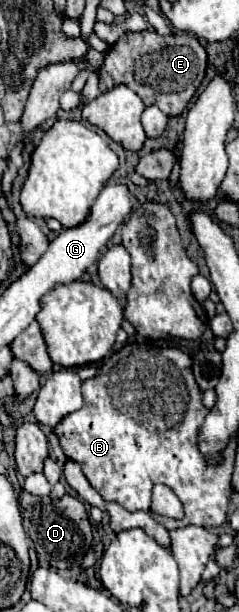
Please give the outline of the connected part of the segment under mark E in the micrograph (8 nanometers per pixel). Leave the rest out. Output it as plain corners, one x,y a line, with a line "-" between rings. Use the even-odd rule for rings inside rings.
126,31
106,53
106,61
100,69
100,91
124,83
136,91
146,105
158,105
168,117
178,117
196,95
206,75
206,63
208,55
194,35
162,37
156,31

